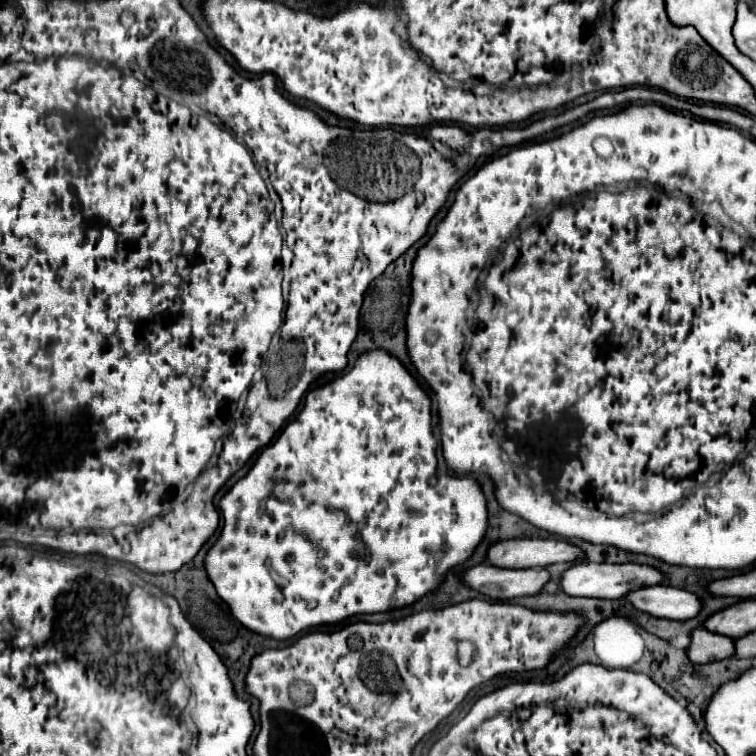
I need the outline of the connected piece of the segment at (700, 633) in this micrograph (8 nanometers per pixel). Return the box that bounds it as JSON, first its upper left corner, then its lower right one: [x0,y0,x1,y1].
[687,627,733,665]

